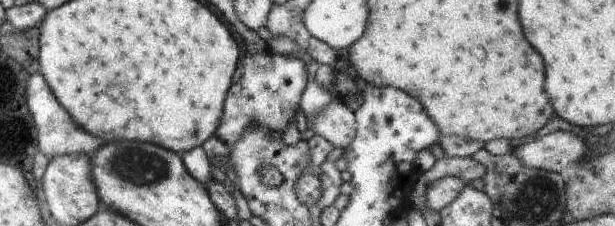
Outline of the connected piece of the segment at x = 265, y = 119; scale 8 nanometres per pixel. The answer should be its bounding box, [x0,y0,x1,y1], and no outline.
[202,52,308,174]

